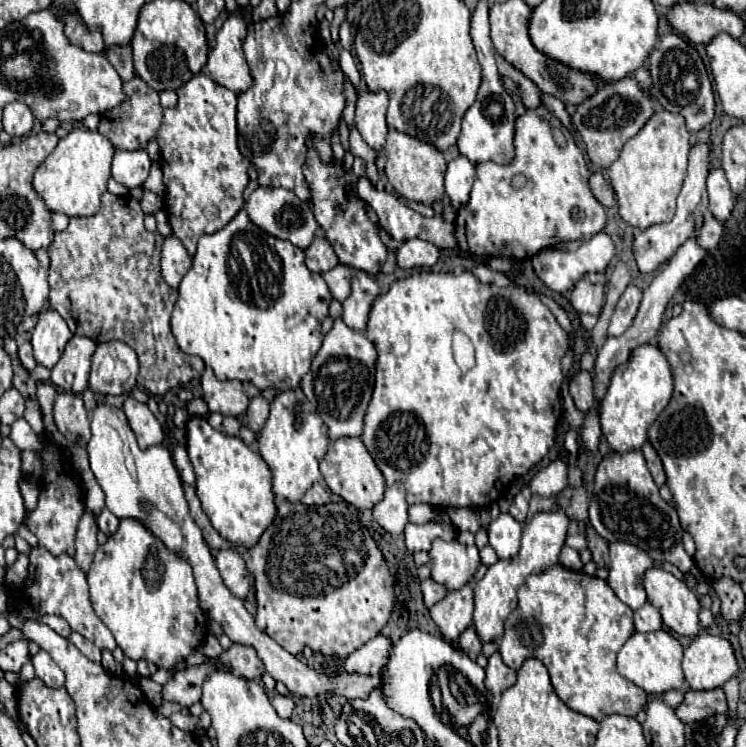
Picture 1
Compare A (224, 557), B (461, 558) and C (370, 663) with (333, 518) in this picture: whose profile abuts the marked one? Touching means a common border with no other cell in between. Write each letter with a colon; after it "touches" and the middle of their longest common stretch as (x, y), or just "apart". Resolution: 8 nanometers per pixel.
A: touches (245, 565)
B: apart
C: touches (361, 645)

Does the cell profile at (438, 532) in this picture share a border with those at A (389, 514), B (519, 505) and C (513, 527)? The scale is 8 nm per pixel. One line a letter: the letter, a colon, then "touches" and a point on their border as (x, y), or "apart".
A: touches (404, 528)
B: apart
C: apart

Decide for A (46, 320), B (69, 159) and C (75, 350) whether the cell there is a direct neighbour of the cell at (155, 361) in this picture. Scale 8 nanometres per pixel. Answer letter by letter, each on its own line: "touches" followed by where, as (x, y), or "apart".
A: touches (63, 319)
B: touches (91, 214)
C: touches (86, 336)

